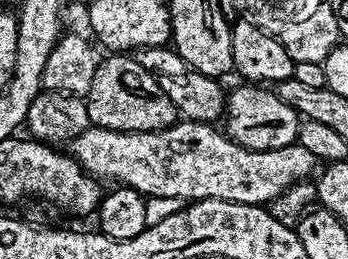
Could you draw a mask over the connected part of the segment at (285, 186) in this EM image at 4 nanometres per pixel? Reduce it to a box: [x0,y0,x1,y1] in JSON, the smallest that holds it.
[71,120,319,206]

